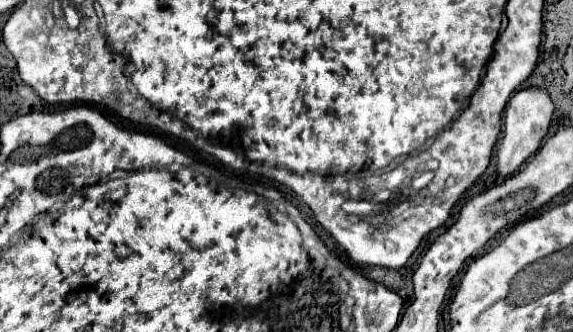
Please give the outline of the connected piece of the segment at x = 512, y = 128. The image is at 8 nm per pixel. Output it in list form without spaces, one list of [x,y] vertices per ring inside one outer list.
[[[530,86],[528,90],[520,90],[512,96],[512,100],[508,102],[508,108],[506,108],[502,144],[498,146],[498,154],[496,154],[496,166],[498,166],[500,176],[514,174],[520,168],[520,164],[538,150],[542,138],[548,132],[552,114],[554,114],[554,104],[552,104],[548,92],[538,86]]]

